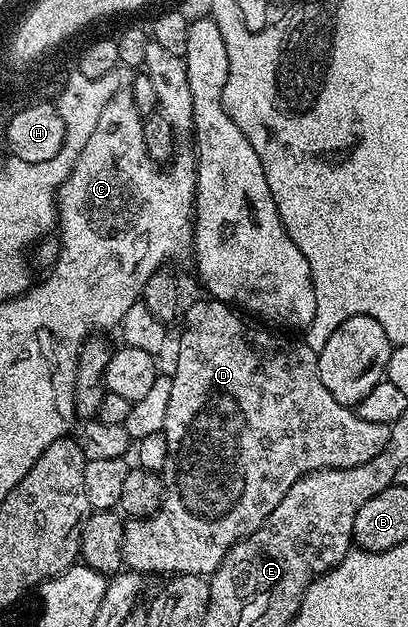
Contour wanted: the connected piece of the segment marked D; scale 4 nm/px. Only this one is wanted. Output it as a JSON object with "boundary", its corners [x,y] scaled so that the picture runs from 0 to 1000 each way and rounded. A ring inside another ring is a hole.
{"boundary":[[[505,478],[478,480],[461,493],[456,488],[444,506],[449,533],[439,537],[439,565],[429,569],[429,596],[414,601],[419,617],[414,649],[404,656],[404,675],[395,686],[409,702],[409,730],[404,745],[395,750],[400,805],[370,825],[321,828],[301,839],[301,900],[314,909],[343,917],[471,914],[493,920],[527,914],[556,880],[578,866],[598,863],[613,850],[627,850],[654,833],[659,821],[679,809],[679,802],[689,802],[689,796],[699,796],[708,777],[718,777],[718,770],[728,770],[728,764],[779,748],[843,748],[846,745],[875,745],[885,738],[904,738],[904,732],[934,726],[934,719],[944,719],[944,707],[953,707],[956,678],[904,675],[904,668],[885,668],[868,651],[826,643],[826,636],[816,636],[816,630],[806,630],[797,611],[787,611],[782,566],[762,558],[750,542],[711,544],[703,539],[711,536],[686,534],[681,530],[657,528],[645,522],[623,525],[620,520],[603,518],[593,512],[598,507],[569,488],[554,486],[547,480]]]}

